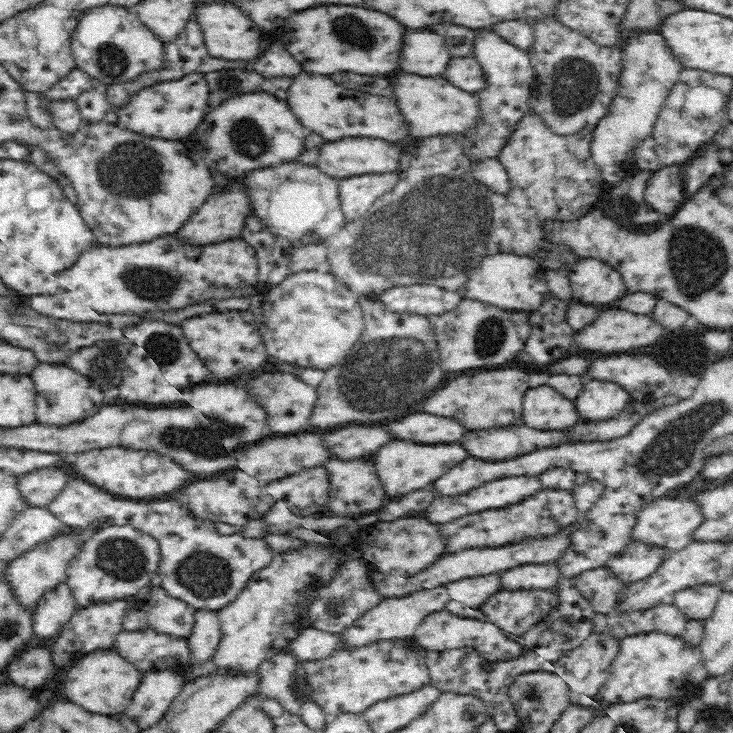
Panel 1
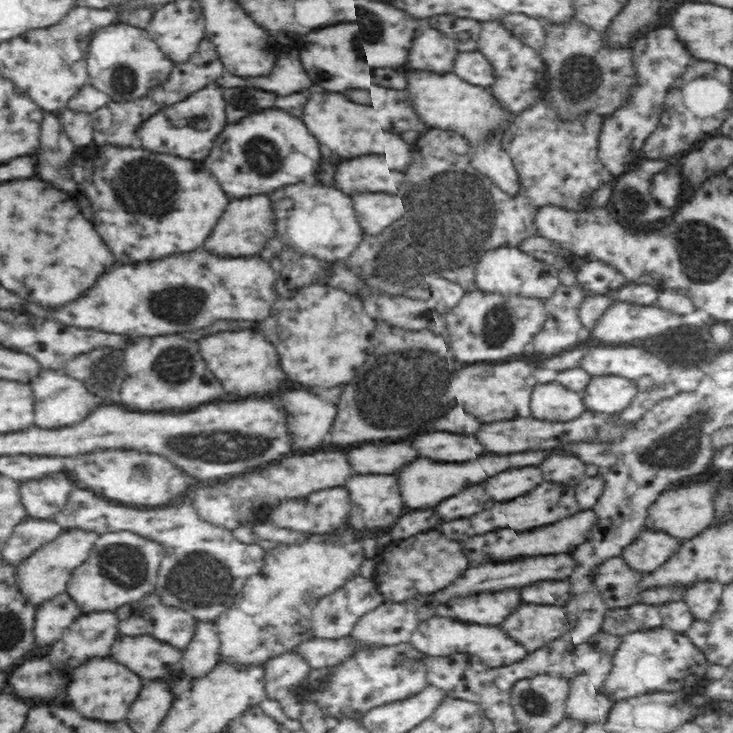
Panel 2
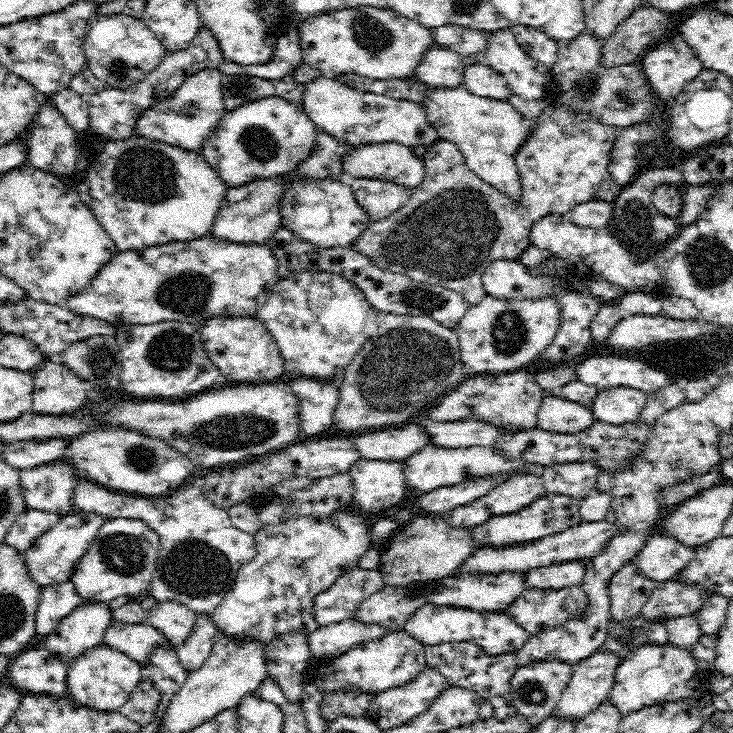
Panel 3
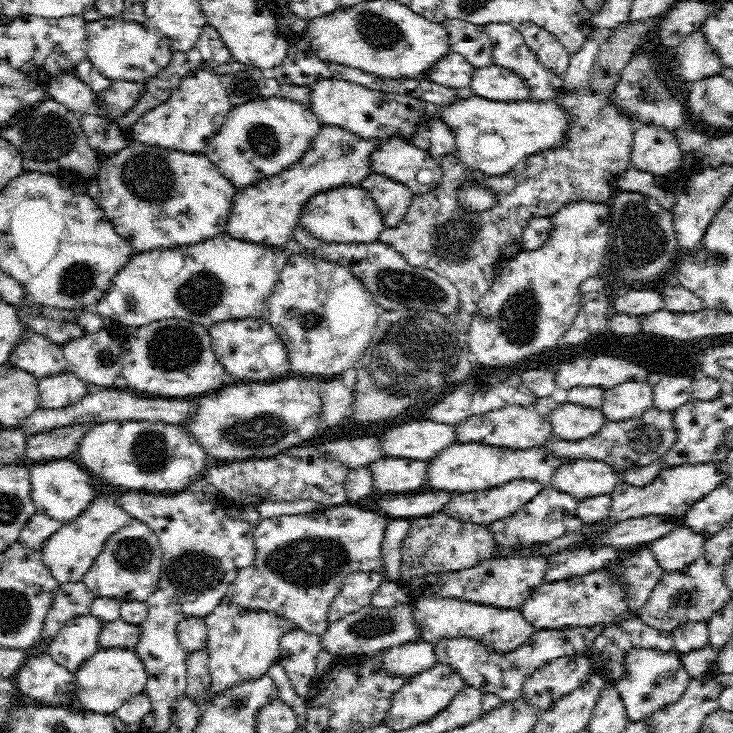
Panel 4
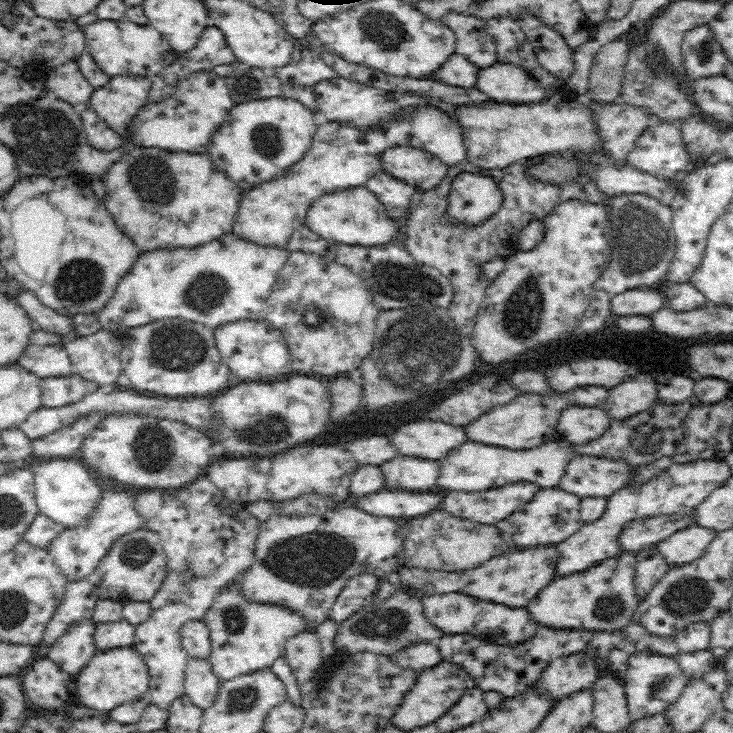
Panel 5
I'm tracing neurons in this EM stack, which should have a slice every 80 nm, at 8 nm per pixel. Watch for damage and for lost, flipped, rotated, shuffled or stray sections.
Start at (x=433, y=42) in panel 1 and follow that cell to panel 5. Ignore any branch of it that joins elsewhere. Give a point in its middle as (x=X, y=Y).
(x=459, y=73)

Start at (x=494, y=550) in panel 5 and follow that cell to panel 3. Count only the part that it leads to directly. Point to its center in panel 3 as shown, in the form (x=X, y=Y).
(x=426, y=549)

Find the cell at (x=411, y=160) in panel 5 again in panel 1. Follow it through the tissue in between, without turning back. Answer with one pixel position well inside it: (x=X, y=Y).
(x=348, y=157)

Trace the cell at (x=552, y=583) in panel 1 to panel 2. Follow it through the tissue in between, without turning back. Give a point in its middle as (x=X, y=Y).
(x=552, y=567)

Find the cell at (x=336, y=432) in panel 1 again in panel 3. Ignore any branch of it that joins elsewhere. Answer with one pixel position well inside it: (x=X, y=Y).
(x=398, y=446)

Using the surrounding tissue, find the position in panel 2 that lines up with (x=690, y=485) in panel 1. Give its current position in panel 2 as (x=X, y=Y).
(x=694, y=479)

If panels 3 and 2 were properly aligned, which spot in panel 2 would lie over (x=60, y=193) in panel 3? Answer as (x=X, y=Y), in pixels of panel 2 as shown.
(x=64, y=205)

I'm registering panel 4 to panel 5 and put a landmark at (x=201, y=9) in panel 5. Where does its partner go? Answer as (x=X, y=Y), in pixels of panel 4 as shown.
(x=201, y=9)

